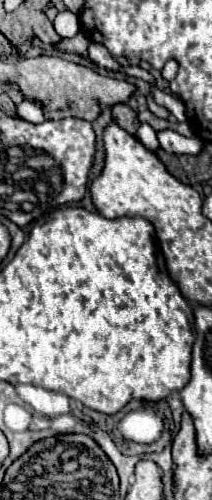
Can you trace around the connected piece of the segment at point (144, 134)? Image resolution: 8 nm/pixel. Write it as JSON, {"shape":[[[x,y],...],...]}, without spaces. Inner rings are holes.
{"shape":[[[141,123],[139,131],[137,131],[137,139],[139,139],[147,149],[151,149],[151,151],[157,151],[157,149],[159,149],[157,133],[155,133],[155,129],[153,129],[151,125],[147,125],[147,123]]]}

